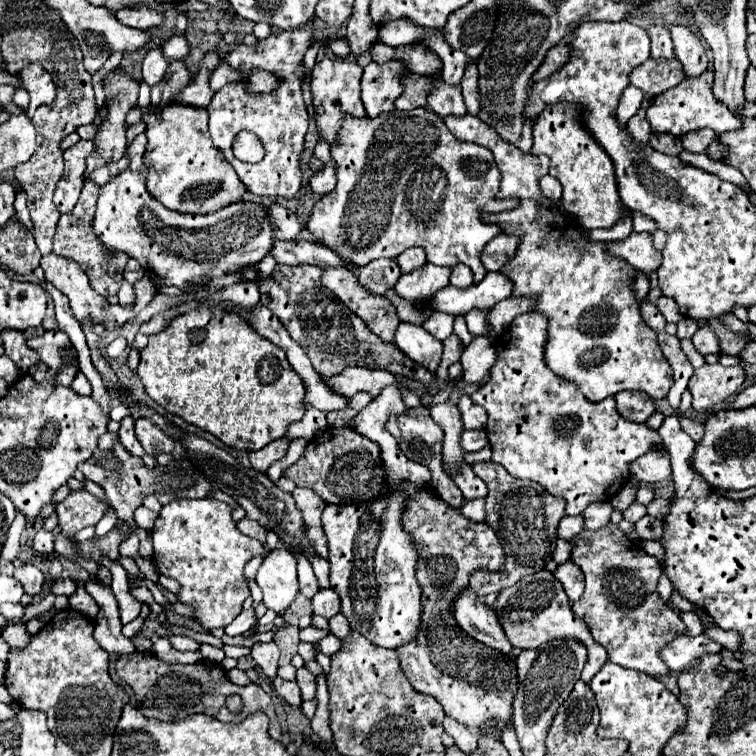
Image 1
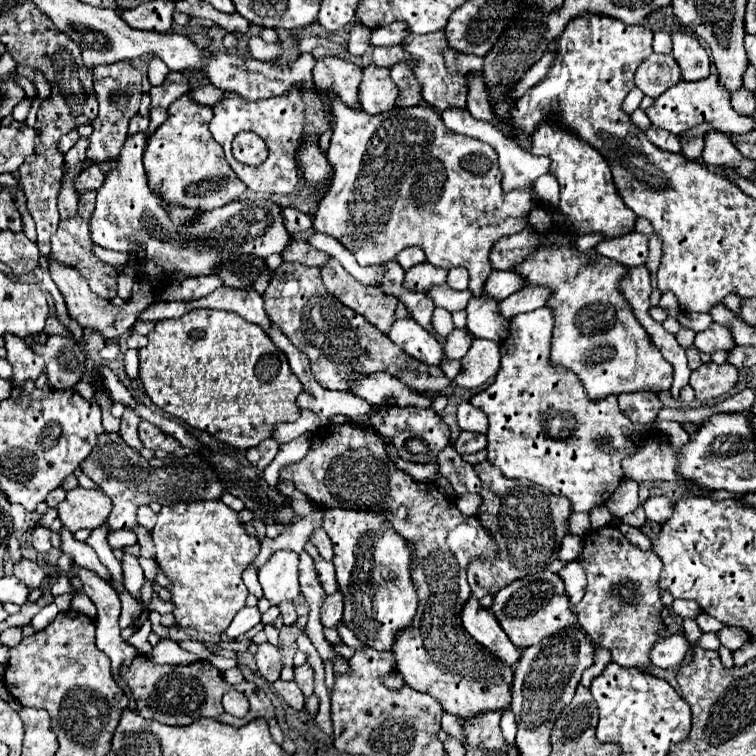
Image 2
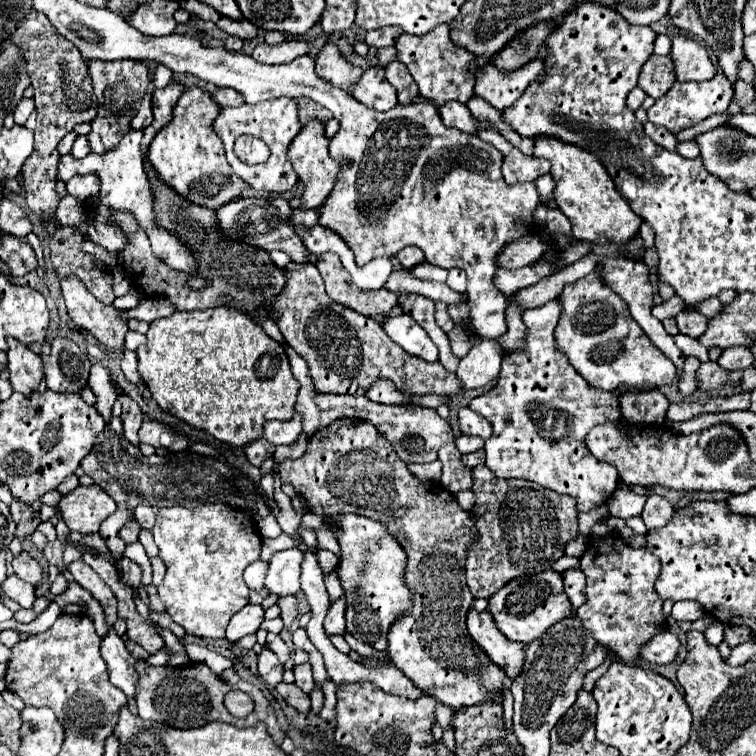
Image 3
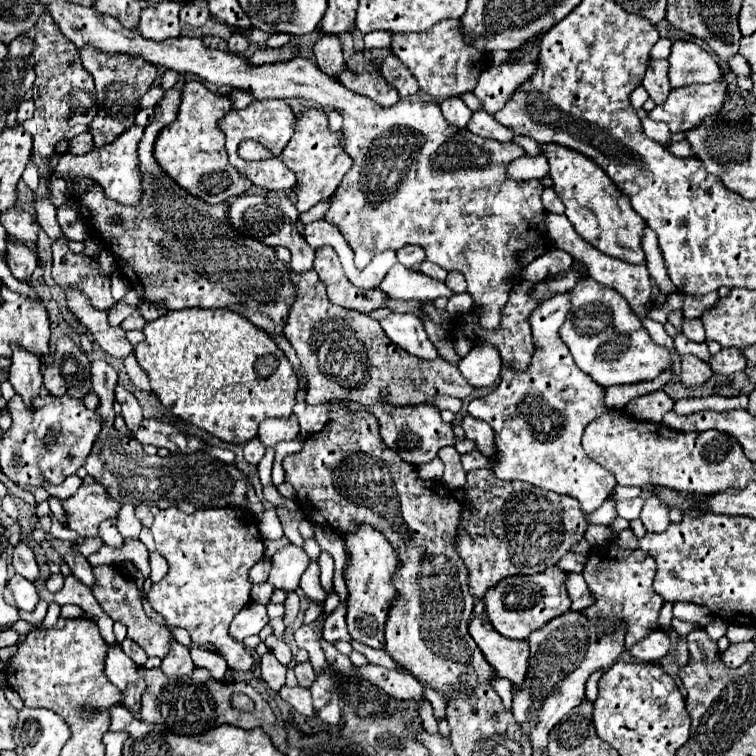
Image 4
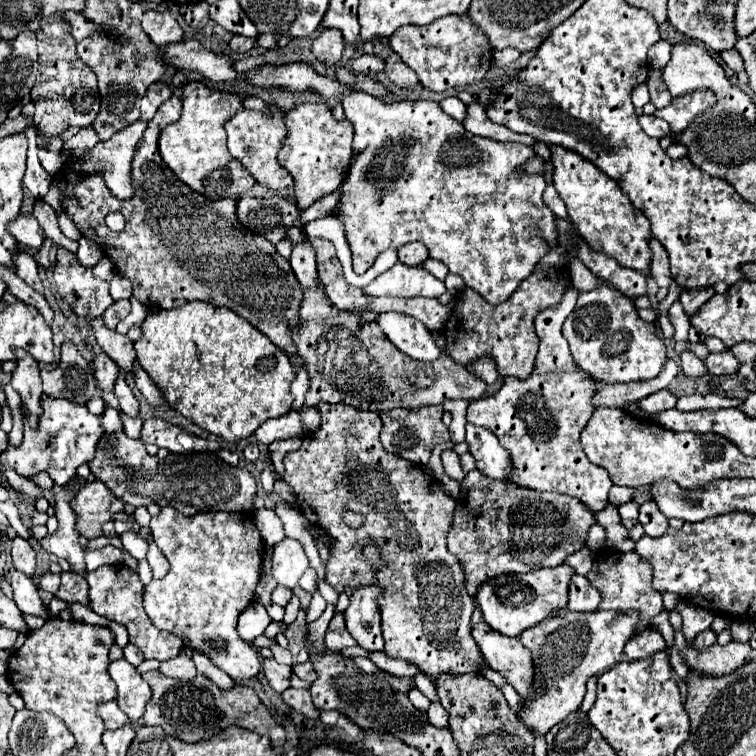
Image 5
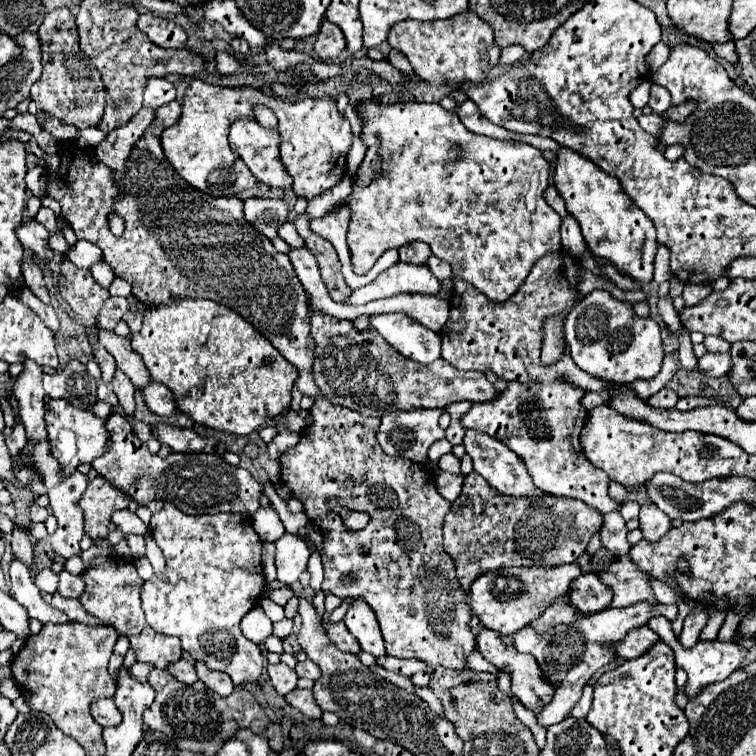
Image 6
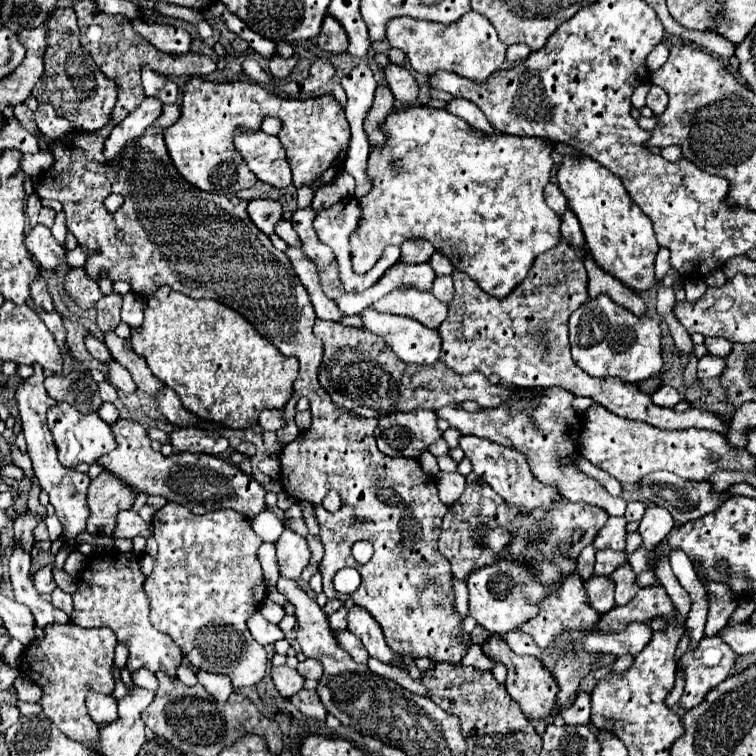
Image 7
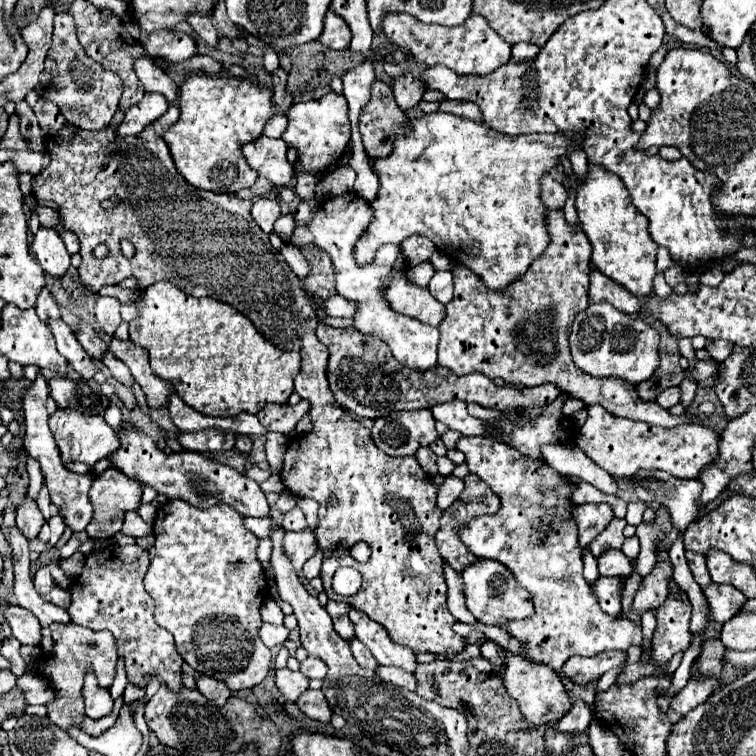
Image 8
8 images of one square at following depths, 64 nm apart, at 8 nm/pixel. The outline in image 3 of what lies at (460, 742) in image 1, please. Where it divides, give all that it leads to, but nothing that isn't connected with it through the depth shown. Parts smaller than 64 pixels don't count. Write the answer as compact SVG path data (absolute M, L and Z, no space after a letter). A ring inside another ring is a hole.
M436 700L436 722L442 726L442 728L452 728L452 710L446 706L446 704L442 704L442 702L438 702Z

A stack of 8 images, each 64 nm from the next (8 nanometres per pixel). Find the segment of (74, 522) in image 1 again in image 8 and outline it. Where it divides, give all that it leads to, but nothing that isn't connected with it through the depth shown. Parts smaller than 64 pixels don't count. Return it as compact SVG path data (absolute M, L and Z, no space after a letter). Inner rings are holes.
M108 468L106 472L102 472L100 476L96 476L92 488L90 488L90 502L94 506L94 518L88 524L86 532L92 538L112 538L116 532L122 530L122 522L124 522L124 514L130 510L138 510L140 508L140 500L142 500L142 486L138 480L124 476L124 472L120 472L118 468Z

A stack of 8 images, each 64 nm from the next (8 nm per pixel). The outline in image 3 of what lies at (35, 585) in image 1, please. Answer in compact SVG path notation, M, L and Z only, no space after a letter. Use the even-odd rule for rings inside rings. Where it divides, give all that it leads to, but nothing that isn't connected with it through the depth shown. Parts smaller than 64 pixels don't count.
M22 550L18 556L14 556L12 566L14 566L14 572L16 572L22 580L26 580L26 582L30 582L30 584L38 584L40 578L42 578L42 568L40 568L38 562L36 562L28 552L24 552L24 550Z

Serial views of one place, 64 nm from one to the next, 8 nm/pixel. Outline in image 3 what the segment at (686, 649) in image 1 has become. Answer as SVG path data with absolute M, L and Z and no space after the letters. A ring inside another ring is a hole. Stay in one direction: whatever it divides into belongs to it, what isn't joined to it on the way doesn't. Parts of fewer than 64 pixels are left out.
M714 622L714 624L710 624L708 628L706 628L706 640L708 640L708 644L712 644L712 646L718 646L720 642L722 642L722 636L724 636L724 624L722 622ZM658 632L640 648L640 658L650 664L670 664L676 658L680 640L672 632Z

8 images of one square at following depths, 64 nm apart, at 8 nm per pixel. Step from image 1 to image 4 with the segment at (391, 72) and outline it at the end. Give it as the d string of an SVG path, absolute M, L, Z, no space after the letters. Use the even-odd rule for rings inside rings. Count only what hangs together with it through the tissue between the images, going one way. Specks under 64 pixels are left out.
M346 70L340 74L340 82L356 94L364 94L364 96L376 100L380 106L392 106L400 100L396 88L392 88L386 80L382 80L382 76L378 72L356 74L356 72Z

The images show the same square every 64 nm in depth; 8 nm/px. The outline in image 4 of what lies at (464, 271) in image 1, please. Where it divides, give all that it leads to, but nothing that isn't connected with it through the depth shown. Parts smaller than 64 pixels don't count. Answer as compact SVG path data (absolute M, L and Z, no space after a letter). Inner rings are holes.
M448 272L446 286L448 286L454 294L466 292L466 280L464 280L464 276L460 276L460 272Z

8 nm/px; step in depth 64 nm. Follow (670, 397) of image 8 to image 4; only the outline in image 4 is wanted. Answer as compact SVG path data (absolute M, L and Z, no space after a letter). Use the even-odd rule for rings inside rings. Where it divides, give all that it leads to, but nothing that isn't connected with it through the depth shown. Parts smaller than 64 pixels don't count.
M658 390L658 392L630 400L624 410L636 420L662 422L662 416L670 412L672 406L674 406L674 400L664 390Z

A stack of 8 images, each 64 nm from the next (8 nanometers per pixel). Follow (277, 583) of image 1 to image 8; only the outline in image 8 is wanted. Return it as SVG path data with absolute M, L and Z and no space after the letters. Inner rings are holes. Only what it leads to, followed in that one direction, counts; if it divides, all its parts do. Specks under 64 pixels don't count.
M304 528L300 532L286 532L284 536L284 552L290 556L296 572L302 572L302 566L308 558L312 558L318 550L316 534L312 528Z

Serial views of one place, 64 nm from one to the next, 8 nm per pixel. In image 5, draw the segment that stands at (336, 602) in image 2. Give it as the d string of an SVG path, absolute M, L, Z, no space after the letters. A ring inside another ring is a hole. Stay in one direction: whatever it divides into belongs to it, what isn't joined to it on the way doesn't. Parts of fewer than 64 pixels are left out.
M334 614L334 618L330 620L328 632L326 632L326 646L330 650L342 650L342 648L348 648L348 646L356 646L356 640L346 630L344 614Z

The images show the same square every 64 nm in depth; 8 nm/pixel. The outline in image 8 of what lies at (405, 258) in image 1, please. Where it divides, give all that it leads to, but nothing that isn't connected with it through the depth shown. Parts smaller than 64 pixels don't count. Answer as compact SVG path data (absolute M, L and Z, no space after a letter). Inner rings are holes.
M418 234L408 236L404 240L404 244L400 244L400 246L402 246L402 254L406 256L406 260L408 260L410 266L416 266L420 262L430 260L432 252L436 250L436 246L426 236L418 236Z

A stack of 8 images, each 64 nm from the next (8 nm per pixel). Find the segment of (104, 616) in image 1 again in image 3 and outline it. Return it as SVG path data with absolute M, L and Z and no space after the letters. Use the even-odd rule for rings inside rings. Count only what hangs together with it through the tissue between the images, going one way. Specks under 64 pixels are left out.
M76 560L76 562L70 562L68 564L68 570L70 574L74 576L74 580L84 586L102 606L104 606L104 614L106 614L106 620L110 626L114 626L116 622L116 604L112 604L112 594L108 592L108 586L98 578L98 574L82 560ZM110 628L108 636L102 638L102 658L108 664L108 676L110 682L120 688L130 700L136 696L136 688L138 688L138 674L134 670L136 660L132 658L132 654L126 650L124 642L120 636L116 636L114 628Z

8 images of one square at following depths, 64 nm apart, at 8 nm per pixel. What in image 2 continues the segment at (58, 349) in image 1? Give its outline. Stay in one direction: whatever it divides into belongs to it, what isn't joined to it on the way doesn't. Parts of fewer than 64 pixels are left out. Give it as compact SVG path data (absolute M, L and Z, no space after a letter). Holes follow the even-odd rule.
M50 336L44 346L34 344L32 350L44 358L48 384L54 390L74 388L86 374L86 356L70 338Z

